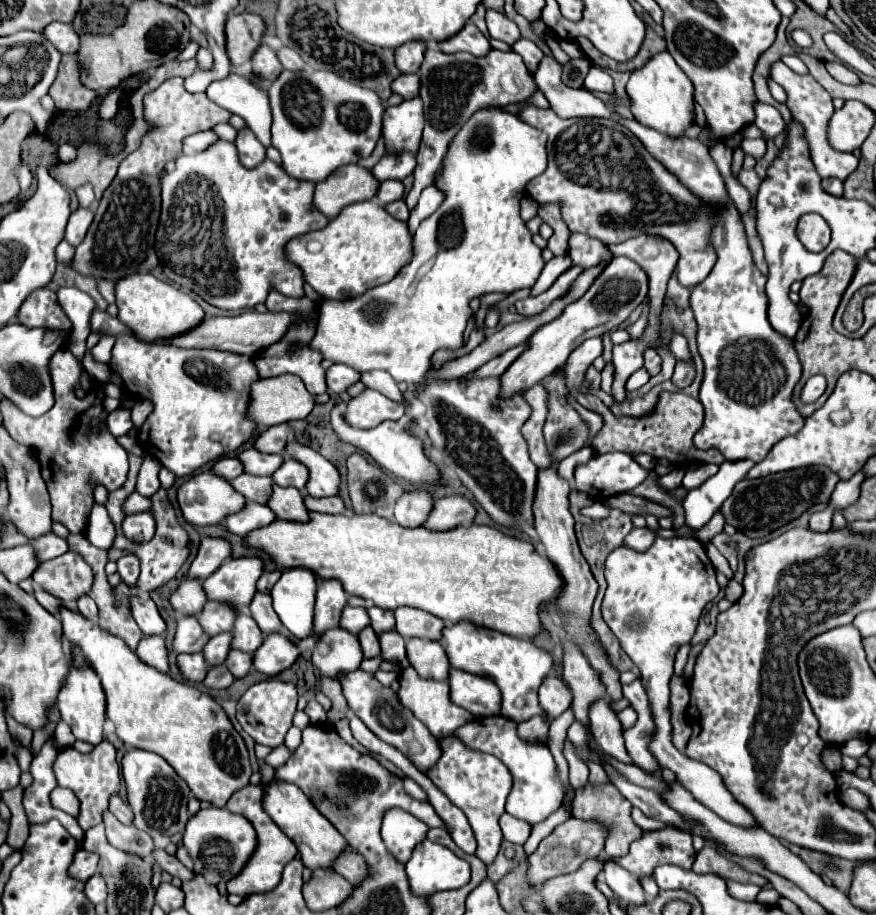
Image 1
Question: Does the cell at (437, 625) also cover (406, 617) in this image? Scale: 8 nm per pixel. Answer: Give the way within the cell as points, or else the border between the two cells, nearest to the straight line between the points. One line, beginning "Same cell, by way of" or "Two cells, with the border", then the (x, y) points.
Same cell, by way of (422, 619)

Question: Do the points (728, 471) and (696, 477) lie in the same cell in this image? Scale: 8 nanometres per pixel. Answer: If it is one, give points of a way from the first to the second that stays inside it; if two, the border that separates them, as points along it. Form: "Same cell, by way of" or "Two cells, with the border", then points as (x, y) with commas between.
Two cells, with the border (689, 491), (699, 488), (711, 476), (717, 474), (719, 466)

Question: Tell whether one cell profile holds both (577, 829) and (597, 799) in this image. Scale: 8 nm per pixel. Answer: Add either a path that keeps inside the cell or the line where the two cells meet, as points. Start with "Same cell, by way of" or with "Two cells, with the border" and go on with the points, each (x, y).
Two cells, with the border (572, 815), (575, 818), (580, 818), (583, 820), (595, 819), (604, 822), (606, 825), (609, 826), (609, 835), (607, 836), (603, 856)

